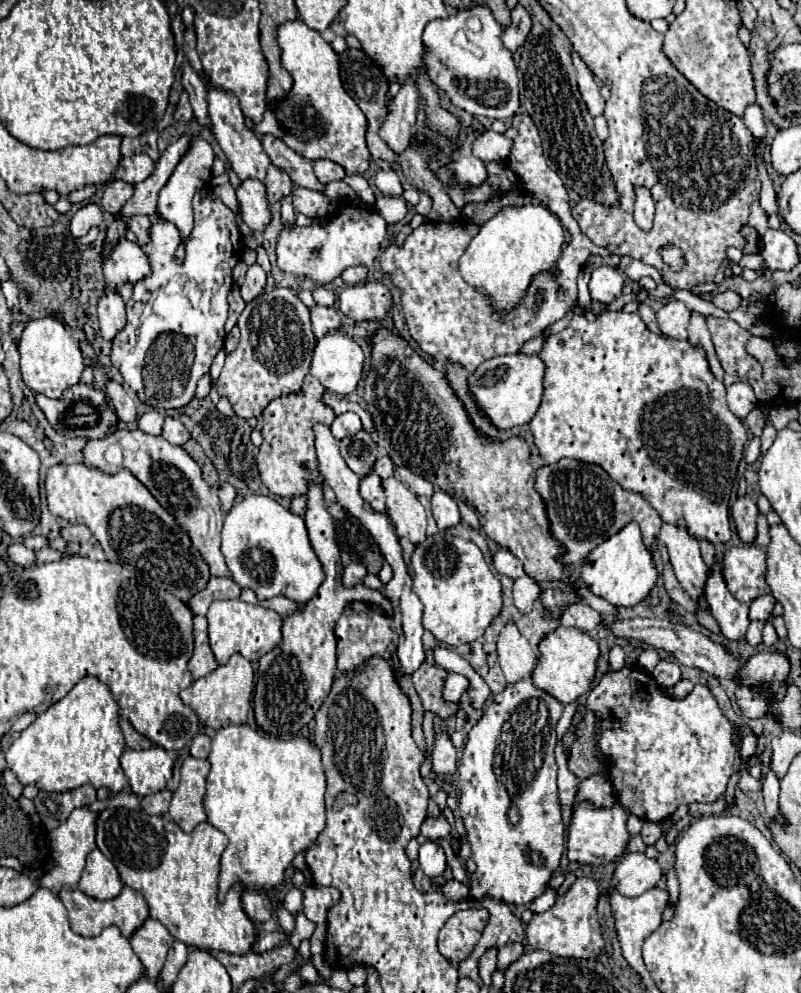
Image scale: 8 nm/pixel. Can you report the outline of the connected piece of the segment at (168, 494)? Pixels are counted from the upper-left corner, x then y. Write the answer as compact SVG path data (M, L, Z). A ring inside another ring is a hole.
M114 430L104 440L88 440L82 450L84 464L100 468L108 474L116 474L122 468L128 468L166 508L182 528L182 532L192 540L192 546L200 552L202 560L210 566L210 574L218 578L230 578L224 556L220 552L220 530L224 522L224 512L220 510L220 500L210 484L202 478L202 468L190 458L190 454L172 446L162 436L150 436L142 430Z

